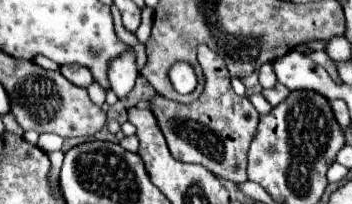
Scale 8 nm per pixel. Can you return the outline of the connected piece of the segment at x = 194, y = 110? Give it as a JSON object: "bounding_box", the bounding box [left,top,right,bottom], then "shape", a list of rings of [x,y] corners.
{"bounding_box":[152,44,260,183],"shape":[[[204,44],[199,45],[197,50],[197,59],[206,77],[204,93],[192,105],[180,105],[162,95],[156,95],[152,99],[152,113],[158,119],[174,159],[184,163],[200,163],[222,179],[244,183],[248,181],[246,155],[260,115],[246,97],[238,97],[232,91],[228,71],[222,63],[224,59]]]}

